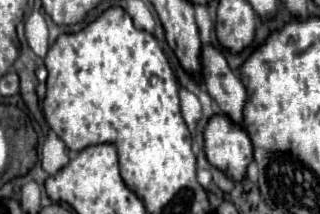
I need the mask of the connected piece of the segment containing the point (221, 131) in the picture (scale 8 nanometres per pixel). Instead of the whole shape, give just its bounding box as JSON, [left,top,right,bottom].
[204,115,254,181]

